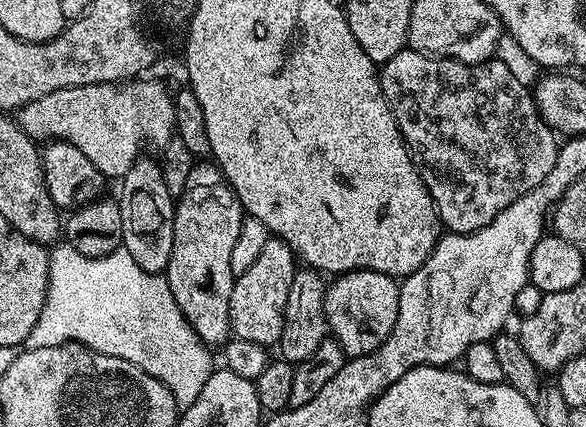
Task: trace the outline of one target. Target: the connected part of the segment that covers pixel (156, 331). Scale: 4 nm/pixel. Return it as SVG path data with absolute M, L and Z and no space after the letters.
M58 244L50 250L50 271L48 272L48 288L44 308L32 332L28 332L25 349L48 348L61 346L64 342L79 342L98 354L116 356L120 360L128 360L128 364L136 364L148 376L163 382L172 392L176 404L180 408L190 406L204 384L208 384L208 376L213 374L216 363L211 347L201 342L198 333L190 326L190 321L180 312L180 304L176 304L176 296L172 296L172 288L162 274L149 274L132 260L125 248L114 250L108 256L84 256L76 252L68 244Z

